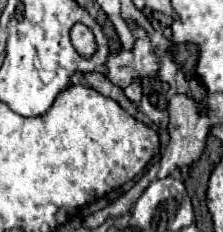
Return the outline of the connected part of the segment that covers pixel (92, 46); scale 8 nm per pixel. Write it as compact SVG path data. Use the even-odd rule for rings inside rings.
M76 24L70 32L70 40L72 40L72 46L80 52L80 54L92 54L96 52L96 42L94 42L94 36L92 36L92 30L84 24Z

